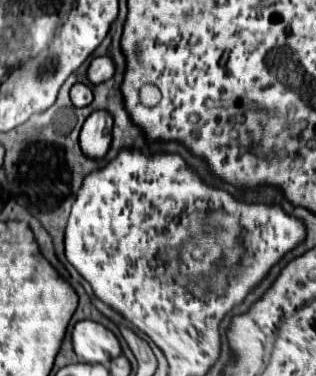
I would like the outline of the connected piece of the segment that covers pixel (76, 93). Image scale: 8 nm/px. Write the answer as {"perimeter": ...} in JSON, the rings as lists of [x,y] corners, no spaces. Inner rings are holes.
{"perimeter":[[[74,84],[70,90],[70,98],[78,108],[88,106],[92,102],[92,90],[86,84]]]}

